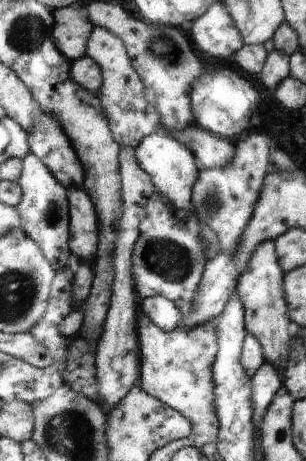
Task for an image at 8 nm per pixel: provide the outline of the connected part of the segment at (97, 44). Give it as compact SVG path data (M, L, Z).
M96 27L91 32L91 36L92 38L87 42L87 55L102 68L103 83L98 95L110 121L113 139L121 148L135 149L148 135L156 132L158 124L162 124L159 120L159 112L157 109L154 110L155 105L146 94L146 88L132 66L120 37L104 27Z

